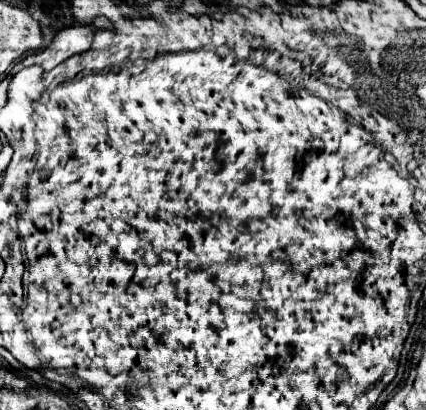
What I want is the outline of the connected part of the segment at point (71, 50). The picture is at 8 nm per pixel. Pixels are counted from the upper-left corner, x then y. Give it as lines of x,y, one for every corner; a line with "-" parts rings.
99,17
95,19
93,25
83,25
83,27
67,27
67,29
61,29
55,39
51,41
49,47
45,47
43,51
35,53
35,55
29,55
25,57
19,65
17,65
17,71
25,65
41,65
45,71
51,71
53,67
57,67
59,63
63,63
65,59
69,59
71,55
77,55
77,53
83,53
89,49
91,41
93,41
93,33
95,29
101,29
101,27
109,27
113,29
113,25
105,19
105,17

